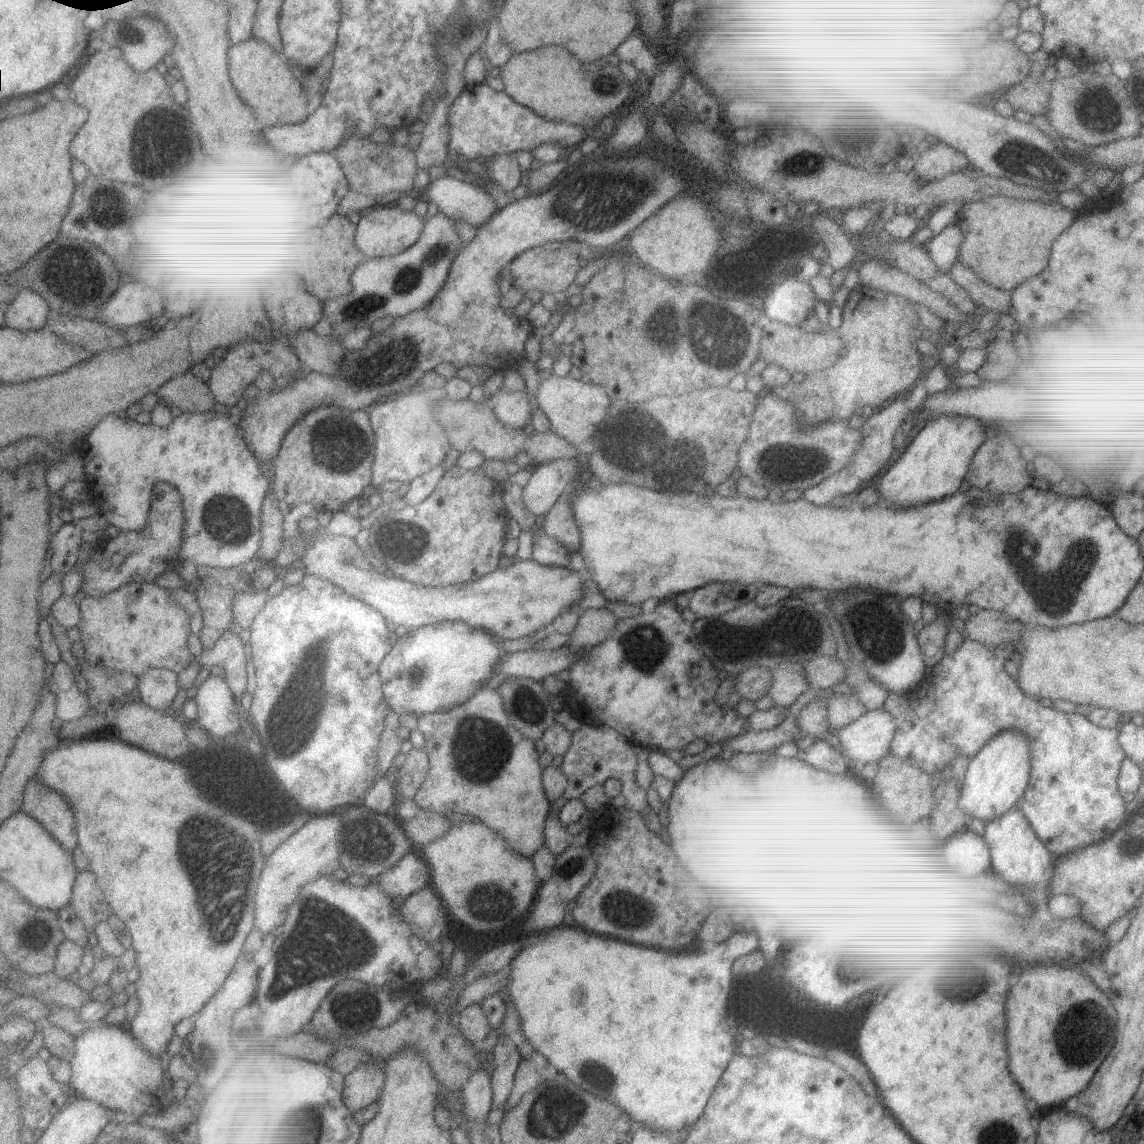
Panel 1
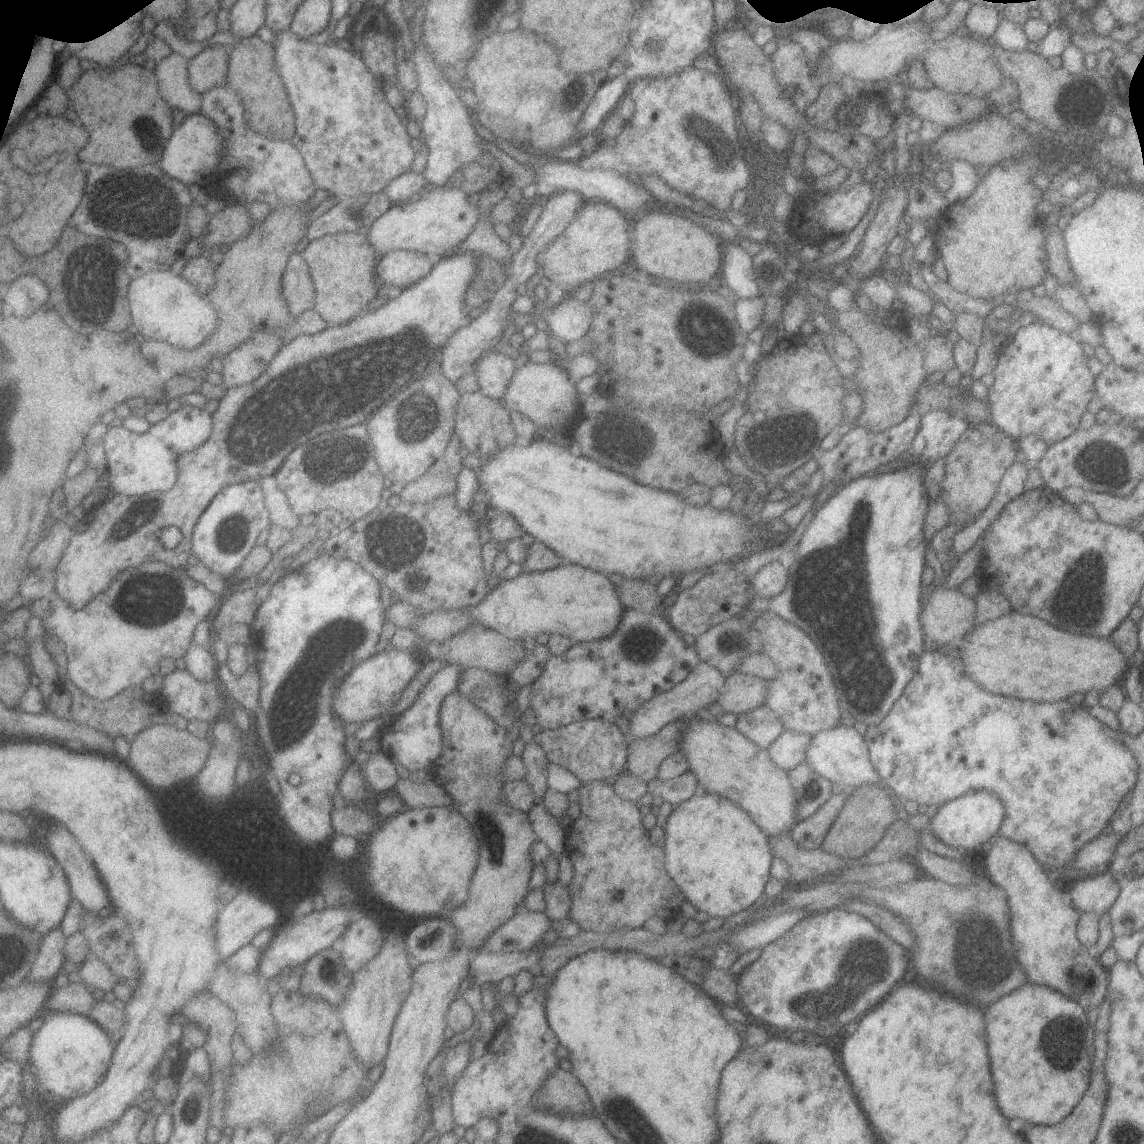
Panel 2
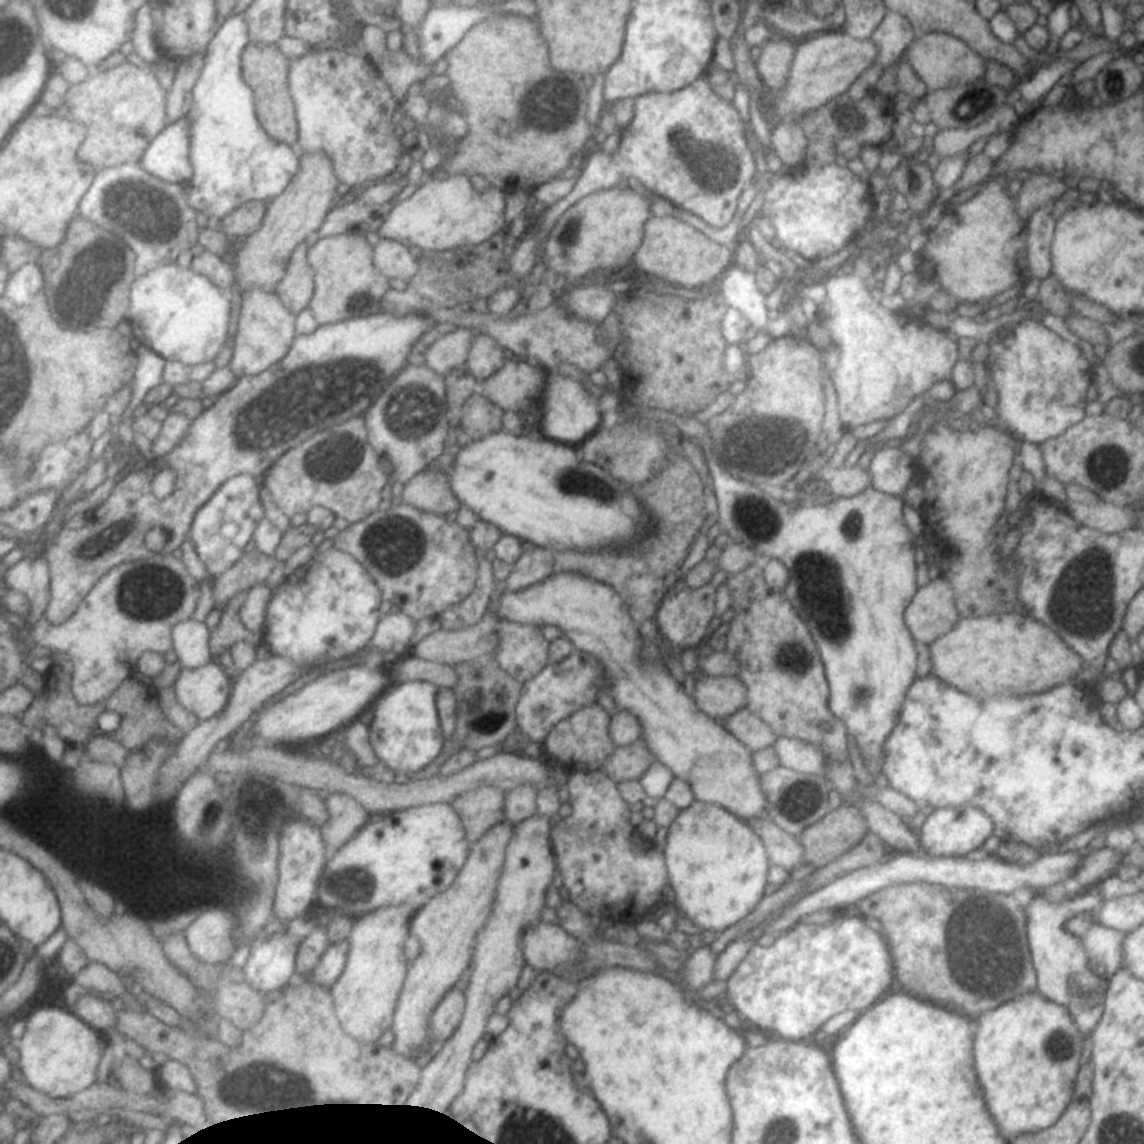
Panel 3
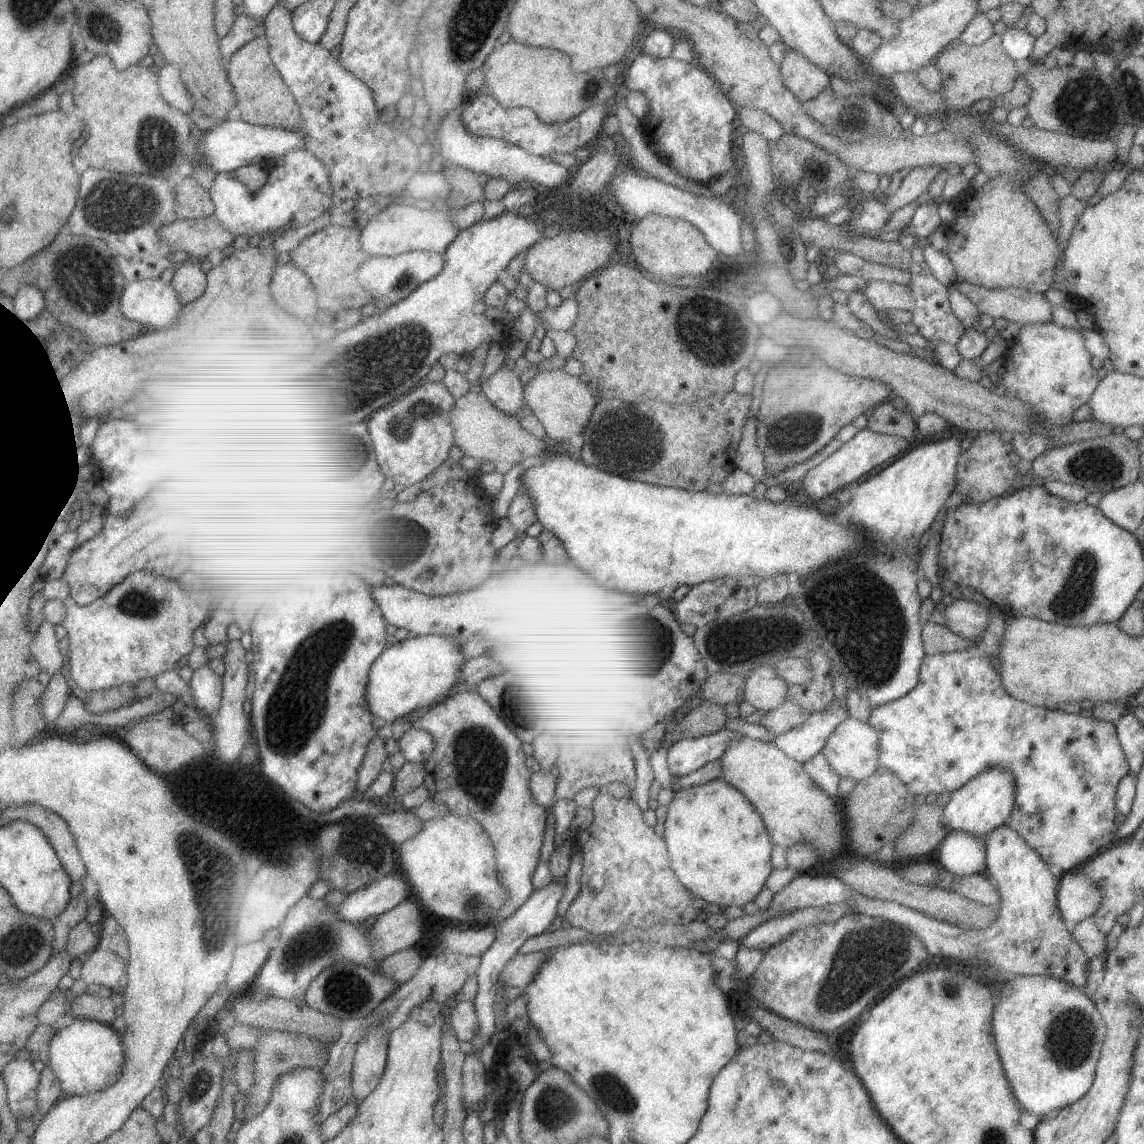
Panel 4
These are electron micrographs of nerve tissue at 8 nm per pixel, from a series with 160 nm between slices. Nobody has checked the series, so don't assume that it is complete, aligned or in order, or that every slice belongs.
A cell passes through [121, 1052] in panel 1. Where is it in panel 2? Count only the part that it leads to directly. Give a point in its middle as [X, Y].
[70, 1053]

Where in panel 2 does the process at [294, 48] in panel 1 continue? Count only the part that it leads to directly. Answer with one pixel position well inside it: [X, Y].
[312, 17]

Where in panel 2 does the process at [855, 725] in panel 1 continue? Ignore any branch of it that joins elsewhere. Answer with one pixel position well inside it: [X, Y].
[840, 755]

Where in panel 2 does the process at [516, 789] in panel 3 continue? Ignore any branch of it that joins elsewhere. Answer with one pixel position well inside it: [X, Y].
[535, 760]

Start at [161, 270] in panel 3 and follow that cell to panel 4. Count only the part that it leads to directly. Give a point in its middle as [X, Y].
[154, 304]

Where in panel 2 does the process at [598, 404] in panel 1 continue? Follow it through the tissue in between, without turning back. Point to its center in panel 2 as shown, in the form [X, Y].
[546, 395]

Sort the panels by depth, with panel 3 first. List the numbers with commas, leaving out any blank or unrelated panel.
3, 2, 4, 1

